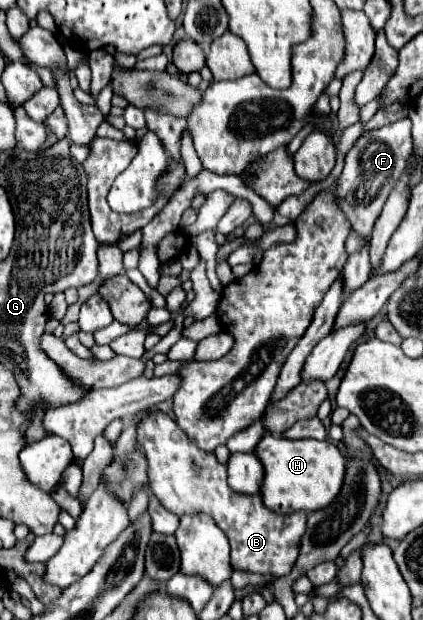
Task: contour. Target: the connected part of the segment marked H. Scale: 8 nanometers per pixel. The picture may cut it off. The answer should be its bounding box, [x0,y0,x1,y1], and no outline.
[256,435,348,515]

